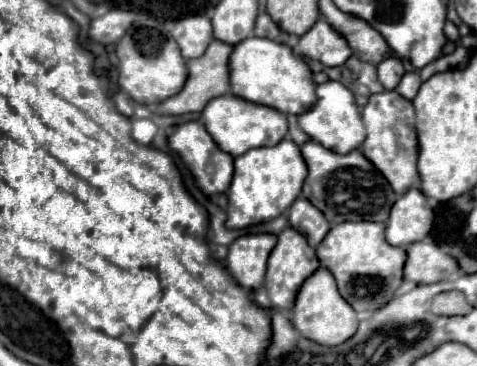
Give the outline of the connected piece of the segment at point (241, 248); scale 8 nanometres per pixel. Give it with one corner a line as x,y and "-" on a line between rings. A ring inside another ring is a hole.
255,233
255,235
241,235
229,245
229,255
225,263
233,279
241,287
257,291
263,285
267,257
275,243
277,235

